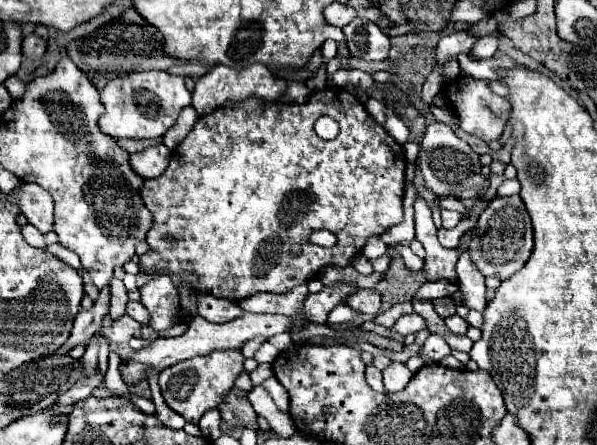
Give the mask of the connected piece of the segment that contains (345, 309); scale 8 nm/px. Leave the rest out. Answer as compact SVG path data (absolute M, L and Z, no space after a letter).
M341 304L339 308L333 308L333 312L331 312L331 316L329 316L327 322L329 324L345 324L345 322L357 318L357 316L359 316L359 312L351 310L347 304Z

